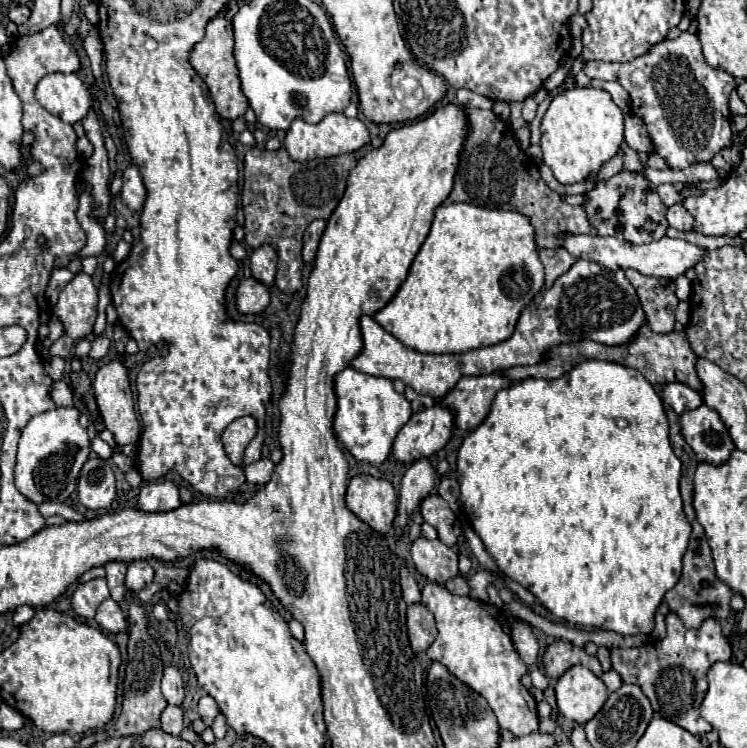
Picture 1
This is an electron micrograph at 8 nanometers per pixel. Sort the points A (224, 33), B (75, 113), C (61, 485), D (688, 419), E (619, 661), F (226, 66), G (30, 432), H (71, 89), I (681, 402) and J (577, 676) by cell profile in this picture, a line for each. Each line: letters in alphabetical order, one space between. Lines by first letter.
A F
B H
C G
D
E
I
J

